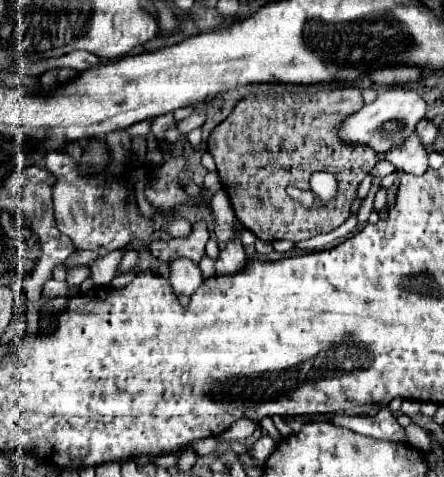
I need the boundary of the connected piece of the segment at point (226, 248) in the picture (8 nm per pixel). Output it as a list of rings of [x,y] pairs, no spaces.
[[[240,236],[228,244],[222,246],[220,250],[220,258],[216,260],[216,272],[218,274],[234,274],[240,272],[246,264],[246,252],[242,246]]]

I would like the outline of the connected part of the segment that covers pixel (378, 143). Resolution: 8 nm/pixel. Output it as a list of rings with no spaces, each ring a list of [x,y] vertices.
[[[394,88],[378,94],[372,104],[366,104],[356,114],[348,116],[340,128],[340,138],[348,144],[366,144],[376,152],[388,152],[392,146],[400,146],[414,130],[416,124],[426,118],[426,102],[416,90]]]

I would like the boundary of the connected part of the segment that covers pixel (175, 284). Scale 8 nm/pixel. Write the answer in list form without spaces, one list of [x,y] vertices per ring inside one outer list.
[[[178,258],[170,264],[170,284],[176,296],[192,296],[192,292],[204,282],[204,274],[196,262]]]

